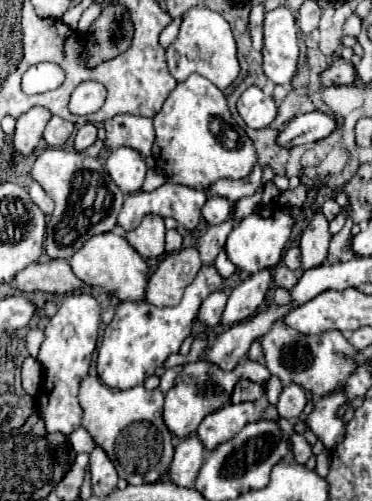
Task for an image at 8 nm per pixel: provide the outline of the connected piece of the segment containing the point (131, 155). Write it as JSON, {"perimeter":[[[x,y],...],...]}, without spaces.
{"perimeter":[[[117,148],[107,158],[107,170],[111,180],[121,188],[121,192],[131,194],[141,190],[147,162],[133,148]]]}

